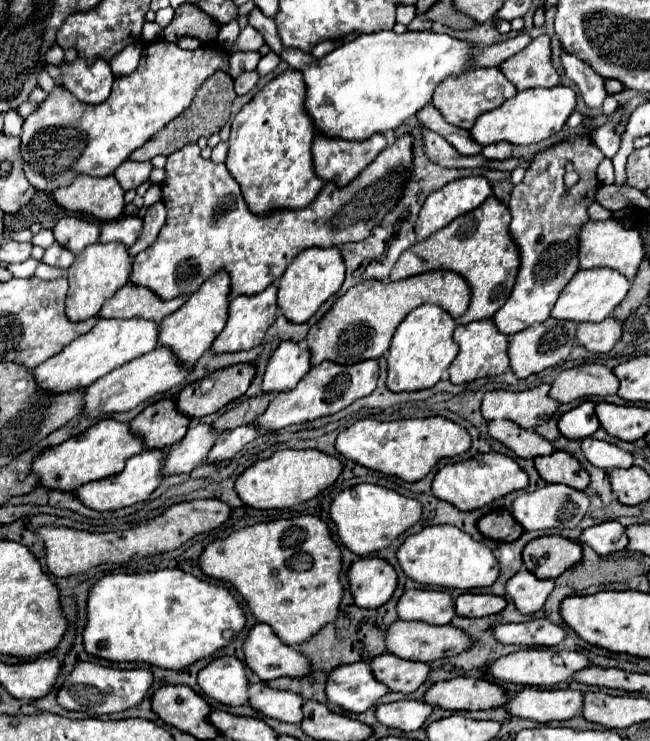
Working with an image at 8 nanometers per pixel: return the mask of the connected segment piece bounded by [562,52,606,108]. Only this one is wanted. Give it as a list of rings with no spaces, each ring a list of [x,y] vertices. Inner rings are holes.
[[[562,52],[562,66],[564,66],[566,76],[572,82],[576,82],[576,86],[580,88],[586,106],[590,106],[590,108],[602,106],[602,102],[606,98],[604,78],[590,64],[578,60],[576,56],[572,56],[568,52]]]

